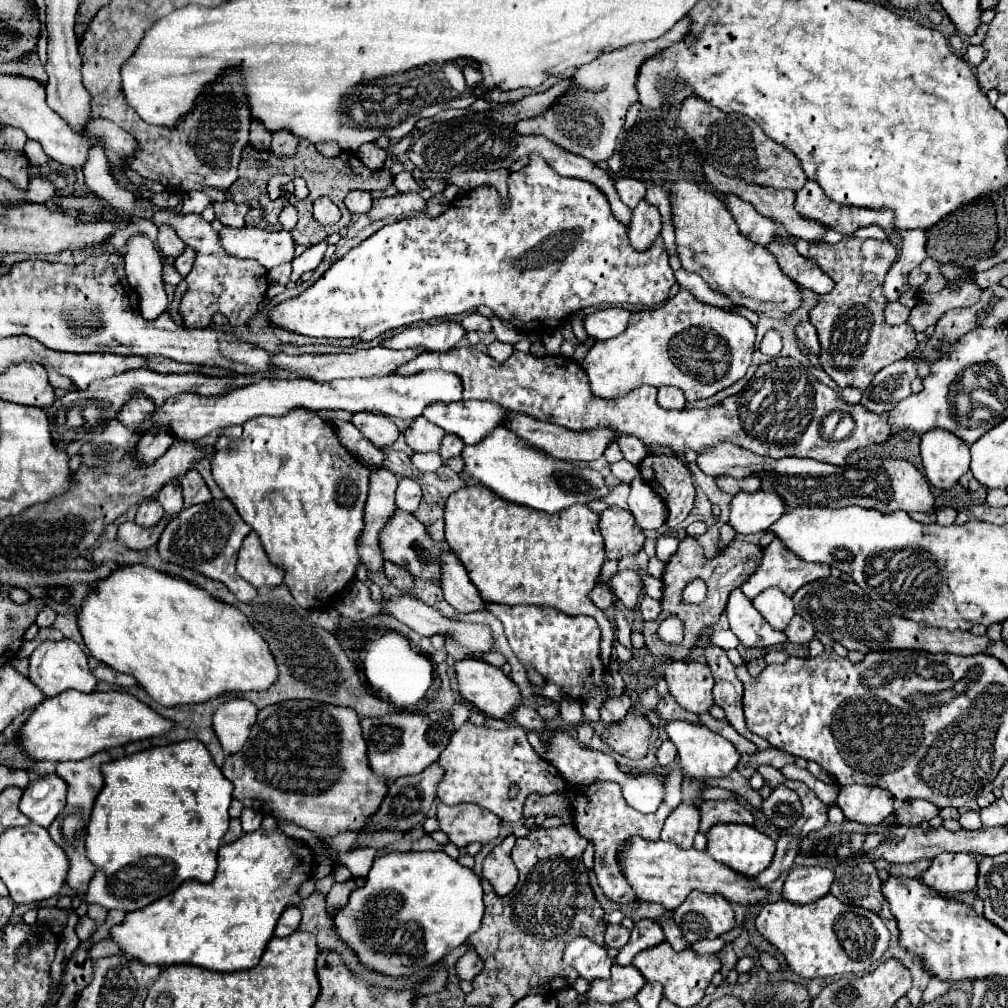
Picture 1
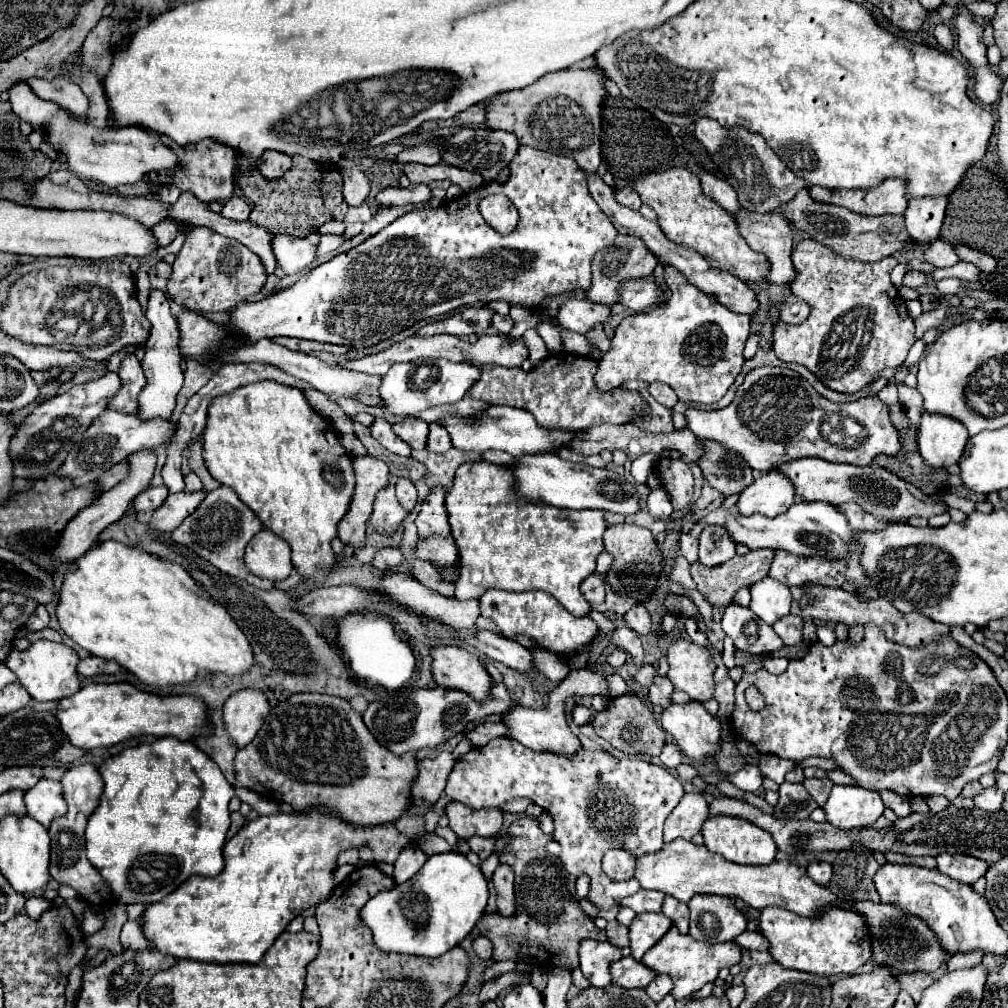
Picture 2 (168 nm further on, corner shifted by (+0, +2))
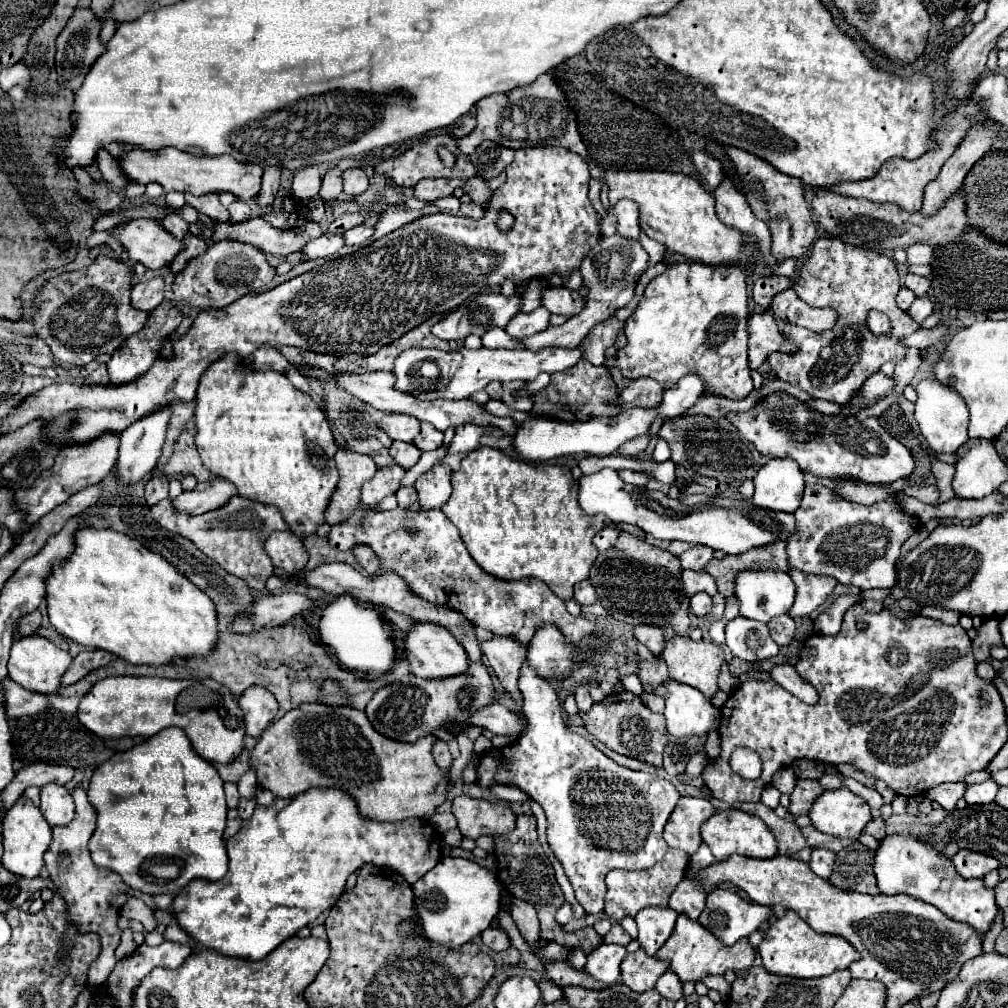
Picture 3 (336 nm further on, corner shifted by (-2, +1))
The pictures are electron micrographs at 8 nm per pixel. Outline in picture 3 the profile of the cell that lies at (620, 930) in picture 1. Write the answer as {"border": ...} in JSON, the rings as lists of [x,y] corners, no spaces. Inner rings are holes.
{"border":[[[614,924],[612,930],[604,936],[604,942],[606,942],[606,944],[620,944],[620,946],[628,946],[630,940],[632,940],[632,938],[628,936],[628,932],[626,932],[620,924]]]}

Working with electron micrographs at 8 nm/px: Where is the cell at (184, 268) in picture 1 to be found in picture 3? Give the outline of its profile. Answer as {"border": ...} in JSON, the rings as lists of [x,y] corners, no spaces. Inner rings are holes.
{"border":[[[156,276],[152,280],[132,286],[132,306],[144,312],[152,312],[164,300],[164,280]]]}

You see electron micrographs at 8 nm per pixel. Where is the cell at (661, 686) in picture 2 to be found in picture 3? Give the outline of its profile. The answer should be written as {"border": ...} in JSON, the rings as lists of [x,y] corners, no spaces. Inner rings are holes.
{"border":[[[656,658],[652,662],[640,660],[638,678],[646,692],[654,692],[658,686],[664,686],[664,680],[668,680],[668,666],[662,658]]]}

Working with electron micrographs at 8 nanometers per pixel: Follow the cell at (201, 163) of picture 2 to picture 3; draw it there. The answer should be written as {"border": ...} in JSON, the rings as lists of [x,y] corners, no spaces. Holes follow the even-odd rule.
{"border":[[[190,192],[186,194],[186,204],[196,208],[198,212],[206,214],[208,218],[212,220],[230,220],[228,216],[228,210],[220,204],[220,194],[218,192],[210,192],[210,194],[204,194],[204,196],[190,196]]]}

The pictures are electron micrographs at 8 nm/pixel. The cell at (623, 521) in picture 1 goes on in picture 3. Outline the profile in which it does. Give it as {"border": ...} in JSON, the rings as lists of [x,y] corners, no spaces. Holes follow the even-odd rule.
{"border":[[[620,532],[612,550],[606,552],[608,560],[614,562],[596,562],[590,570],[590,580],[594,582],[600,602],[604,608],[626,624],[656,624],[666,626],[672,624],[676,634],[686,634],[690,628],[688,618],[688,598],[682,592],[680,582],[680,560],[678,556],[652,546],[628,532]]]}

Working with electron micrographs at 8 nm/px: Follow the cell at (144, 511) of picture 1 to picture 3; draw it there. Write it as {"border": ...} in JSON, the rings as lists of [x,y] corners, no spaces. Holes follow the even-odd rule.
{"border":[[[154,476],[146,482],[146,490],[144,490],[144,498],[148,506],[158,504],[160,500],[168,498],[168,480],[164,476]]]}

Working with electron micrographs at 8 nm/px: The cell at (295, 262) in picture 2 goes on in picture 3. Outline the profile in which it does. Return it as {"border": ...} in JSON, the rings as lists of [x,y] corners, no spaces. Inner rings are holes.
{"border":[[[322,234],[320,238],[316,240],[310,240],[302,250],[300,250],[300,256],[308,262],[308,260],[318,260],[318,258],[328,258],[332,254],[336,254],[340,248],[344,246],[344,240],[342,240],[342,234]]]}

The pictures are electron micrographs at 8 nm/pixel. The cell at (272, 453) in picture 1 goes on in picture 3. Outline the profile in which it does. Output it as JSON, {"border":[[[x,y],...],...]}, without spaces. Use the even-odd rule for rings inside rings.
{"border":[[[236,354],[224,356],[214,362],[200,380],[196,392],[196,446],[200,458],[212,474],[232,482],[240,496],[252,502],[276,506],[290,532],[304,540],[316,534],[326,522],[324,512],[340,478],[334,460],[336,444],[332,430],[312,398],[306,392],[296,390],[282,372],[254,372],[238,362]]]}

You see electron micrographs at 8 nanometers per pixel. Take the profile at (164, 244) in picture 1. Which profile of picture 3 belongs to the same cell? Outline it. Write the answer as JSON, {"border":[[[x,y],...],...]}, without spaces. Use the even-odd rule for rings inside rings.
{"border":[[[178,214],[168,216],[168,218],[160,220],[160,224],[164,226],[164,230],[166,230],[166,232],[170,232],[172,236],[176,236],[176,240],[182,240],[182,238],[184,238],[184,234],[188,232],[188,222],[186,222],[186,220],[182,220]]]}

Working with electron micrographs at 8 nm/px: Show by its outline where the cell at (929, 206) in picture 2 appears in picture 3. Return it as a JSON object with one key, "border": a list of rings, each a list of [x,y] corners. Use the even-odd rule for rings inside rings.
{"border":[[[994,126],[972,128],[968,132],[968,136],[960,142],[956,152],[942,166],[938,178],[924,188],[920,208],[922,214],[934,216],[936,212],[940,212],[940,208],[958,192],[958,188],[962,188],[964,176],[974,166],[974,162],[980,160],[990,150],[992,142],[996,140],[996,134],[998,130]]]}

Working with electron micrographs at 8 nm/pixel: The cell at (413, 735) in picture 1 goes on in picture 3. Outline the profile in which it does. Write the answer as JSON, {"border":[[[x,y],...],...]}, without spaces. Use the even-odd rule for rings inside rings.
{"border":[[[470,662],[470,670],[462,676],[448,680],[424,680],[416,676],[402,678],[394,684],[380,688],[366,706],[366,716],[376,732],[400,742],[416,742],[450,722],[466,724],[480,708],[494,702],[494,684],[482,662]]]}

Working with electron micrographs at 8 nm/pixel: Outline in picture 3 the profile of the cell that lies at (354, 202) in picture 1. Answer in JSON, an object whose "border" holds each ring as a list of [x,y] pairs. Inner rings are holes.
{"border":[[[348,168],[344,174],[344,194],[346,196],[358,196],[368,188],[368,178],[362,168]]]}

